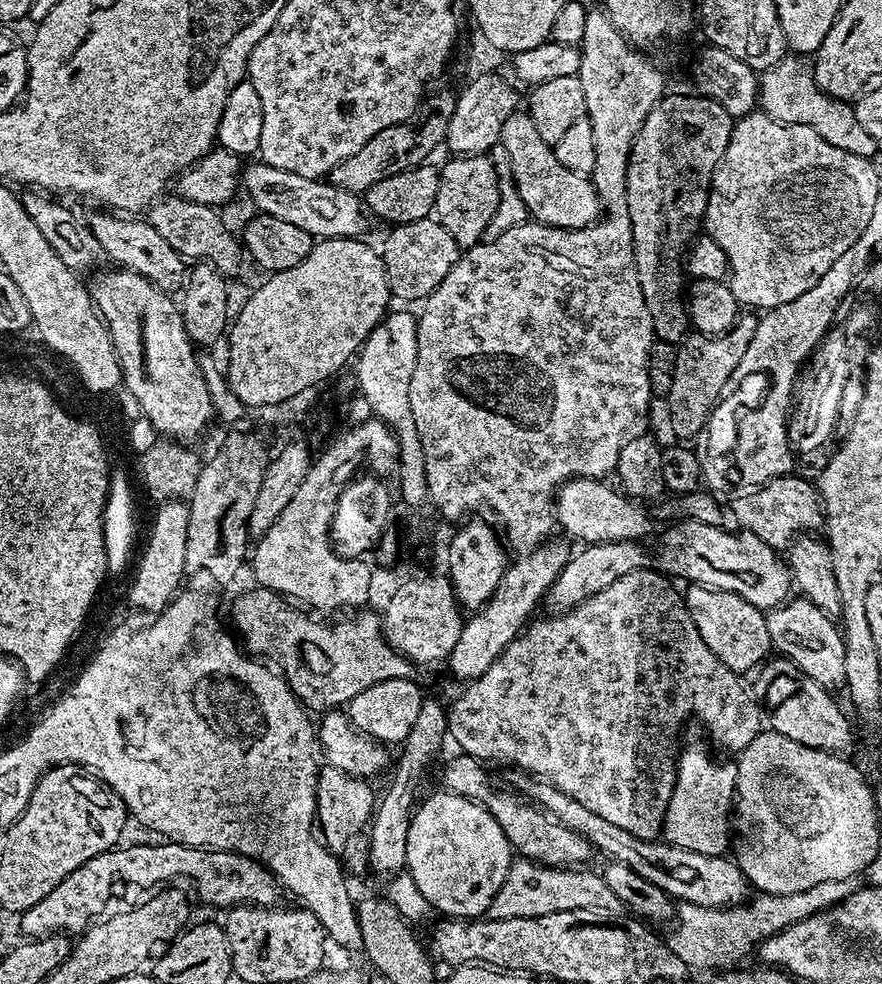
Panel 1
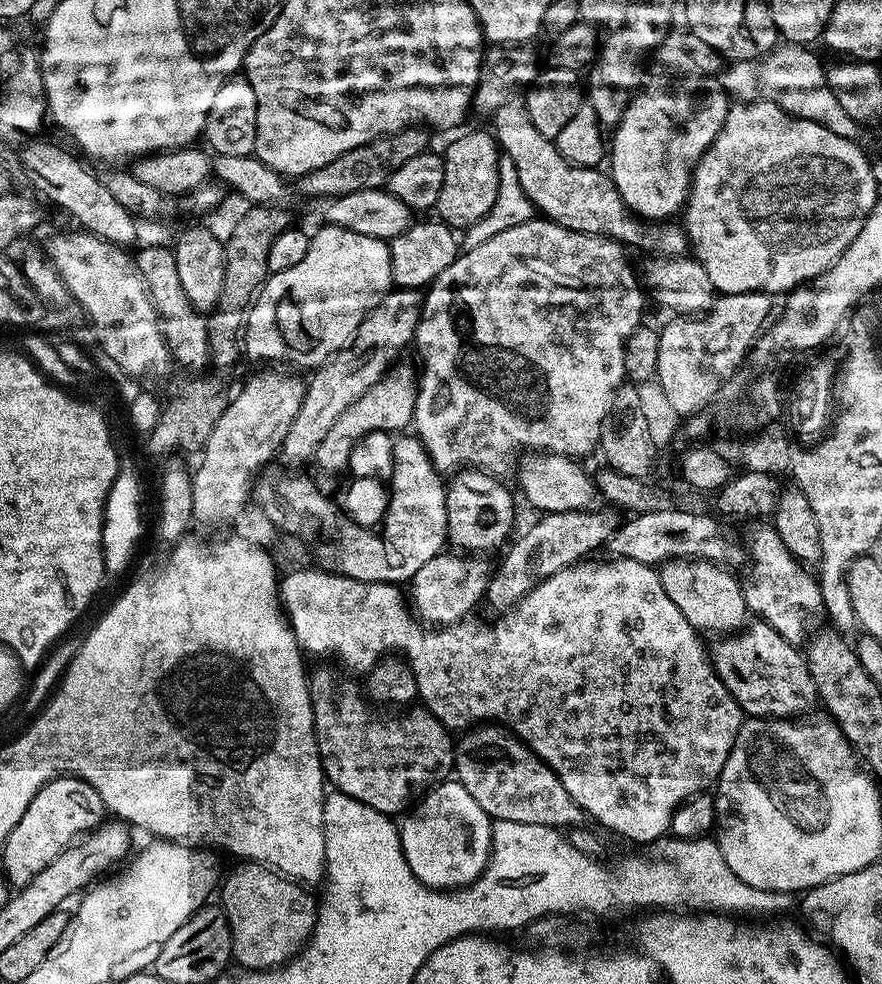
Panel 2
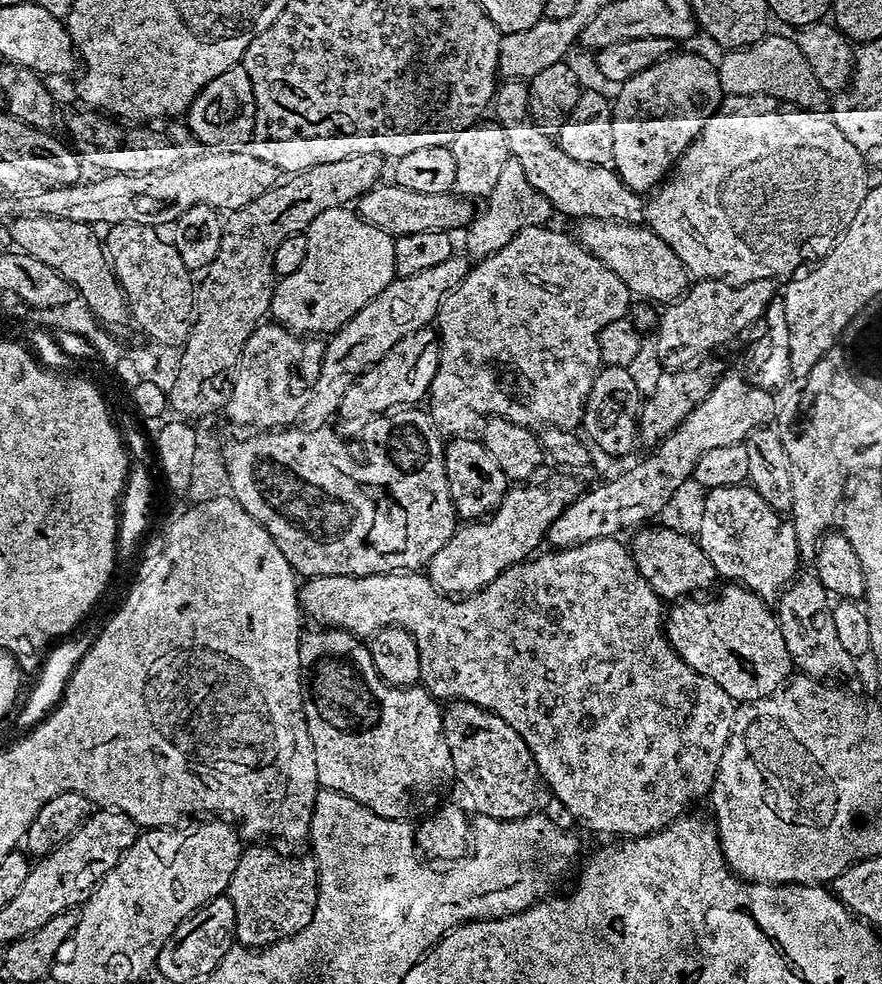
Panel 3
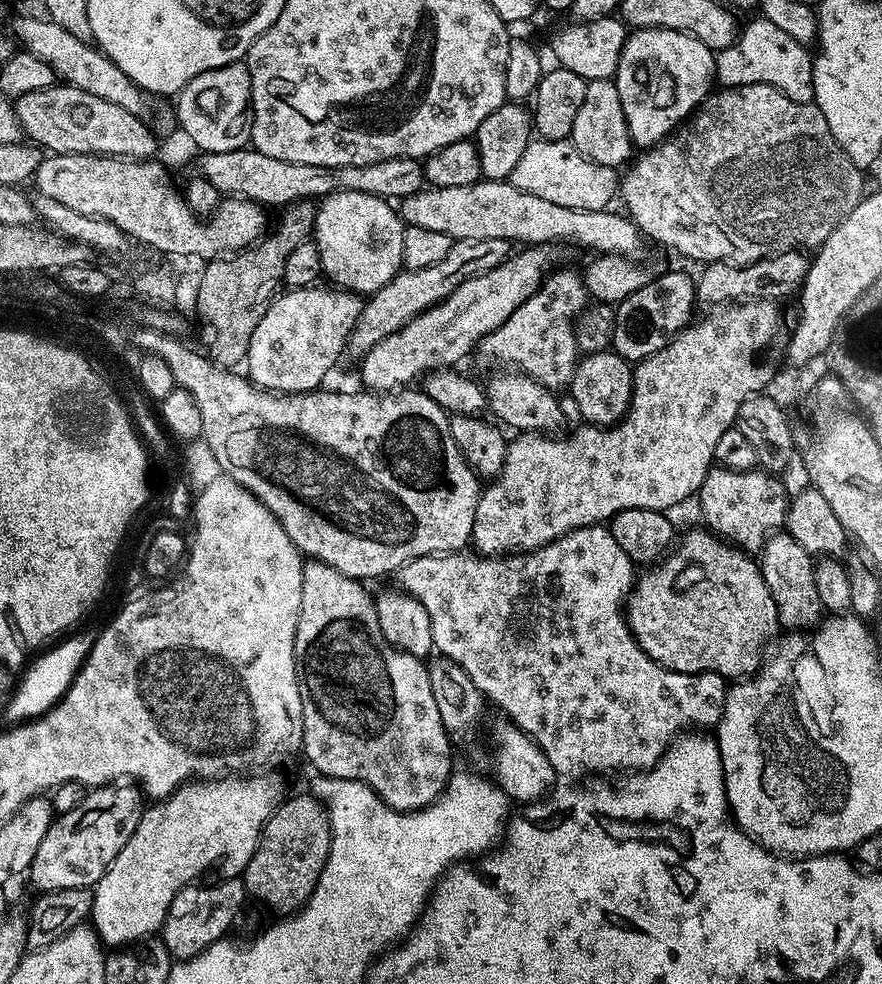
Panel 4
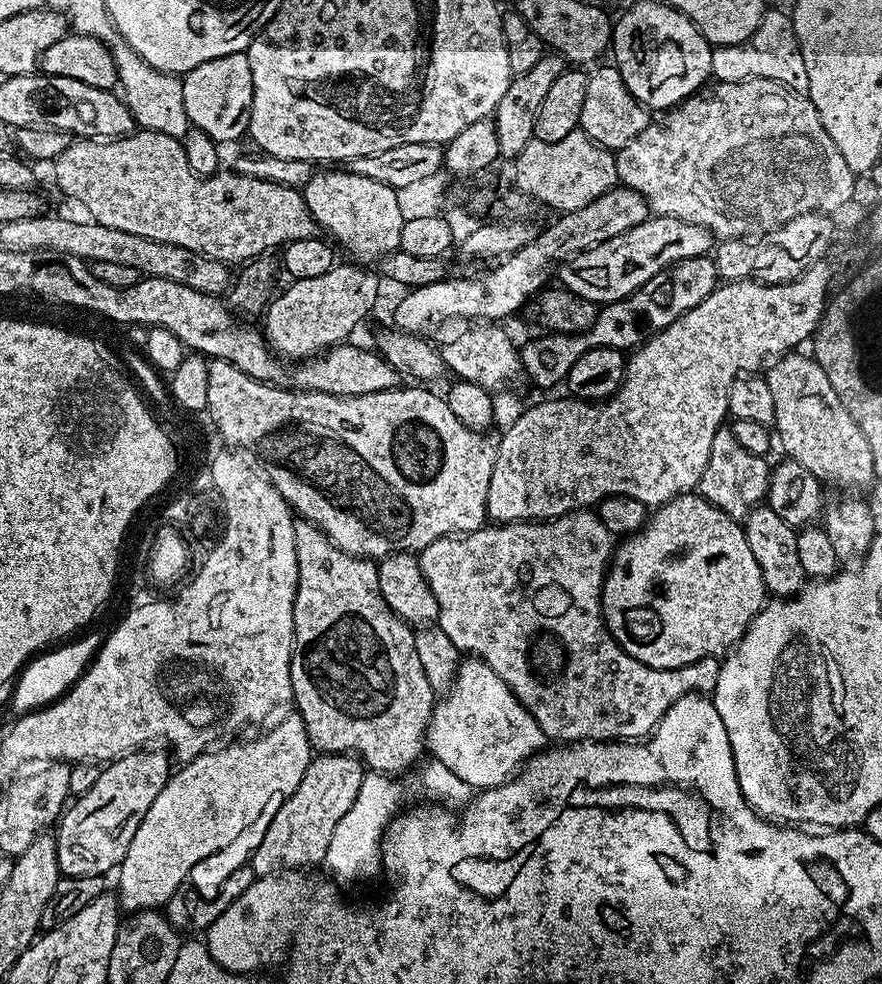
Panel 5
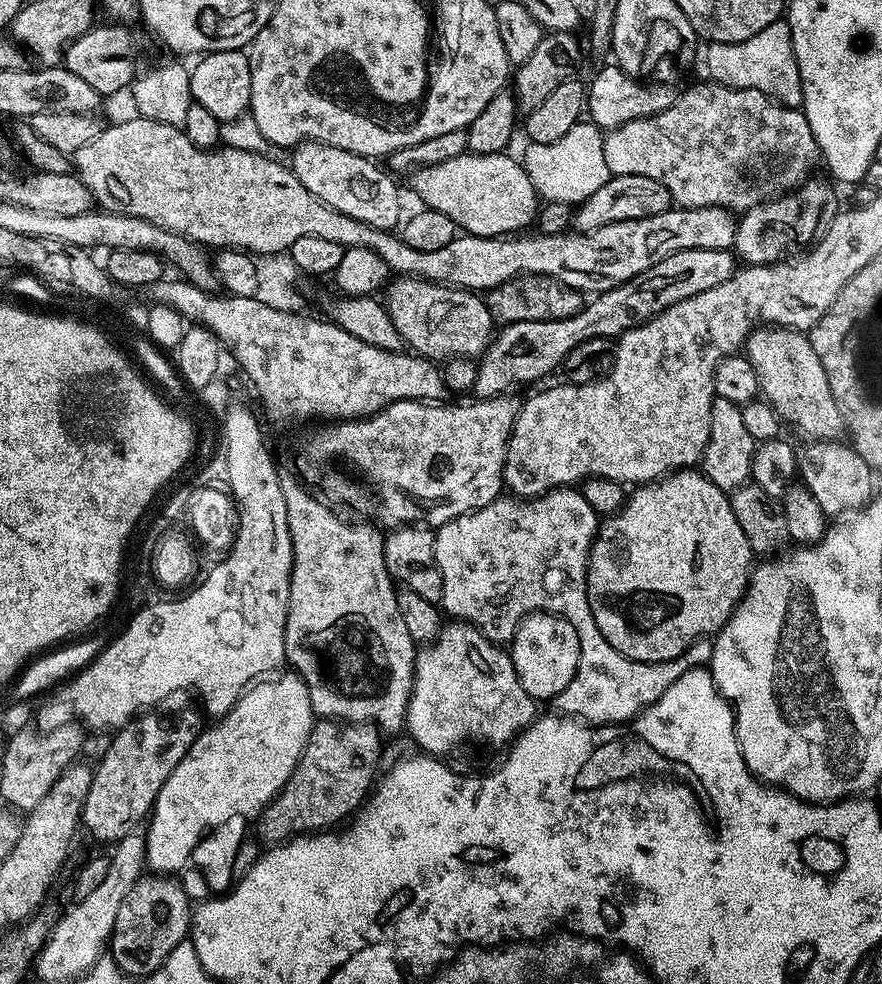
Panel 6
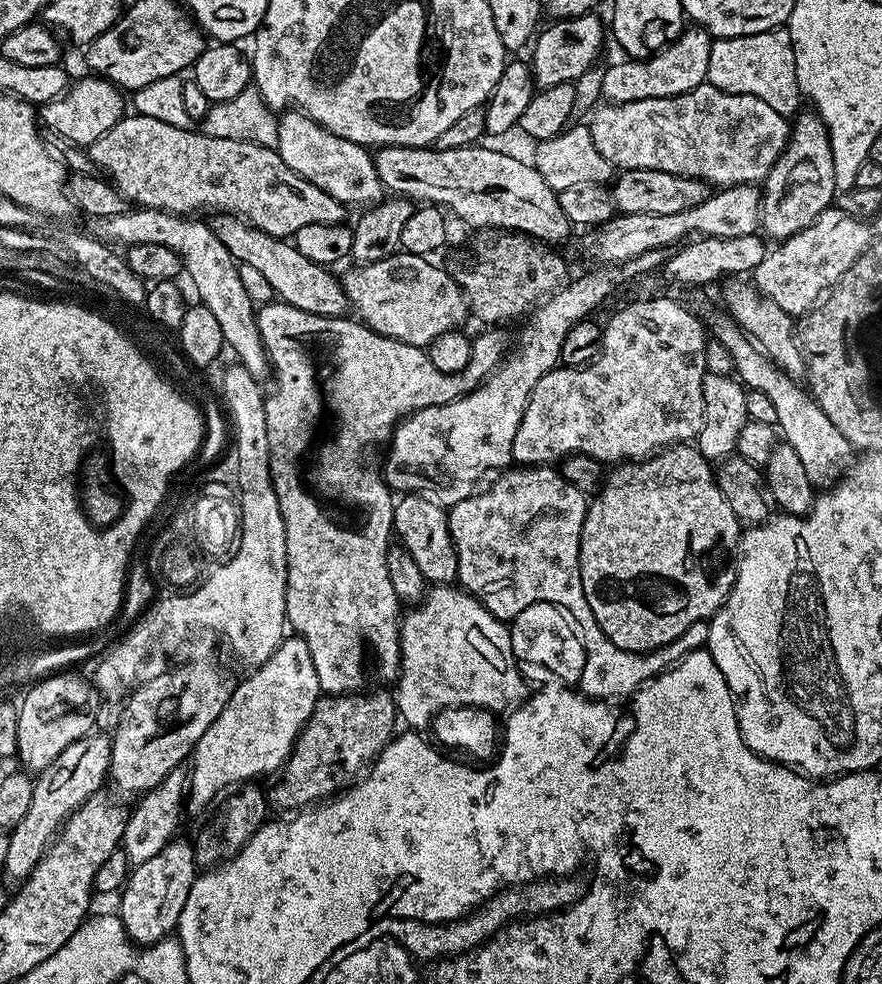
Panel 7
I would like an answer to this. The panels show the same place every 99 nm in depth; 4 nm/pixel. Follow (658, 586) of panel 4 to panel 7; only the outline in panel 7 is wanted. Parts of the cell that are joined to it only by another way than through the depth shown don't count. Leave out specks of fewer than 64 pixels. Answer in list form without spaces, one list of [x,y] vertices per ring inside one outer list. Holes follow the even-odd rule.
[[[691,443],[673,444],[647,458],[641,458],[635,462],[620,462],[613,468],[616,469],[609,476],[607,473],[606,479],[601,483],[600,491],[591,497],[588,513],[584,516],[584,525],[580,535],[582,590],[586,594],[586,602],[590,602],[590,610],[594,610],[594,618],[598,622],[602,634],[606,634],[606,638],[610,638],[610,642],[614,642],[614,646],[618,646],[627,652],[647,654],[664,650],[664,648],[667,649],[679,636],[683,636],[685,630],[694,622],[711,620],[712,616],[724,604],[724,599],[730,594],[732,584],[736,580],[736,573],[732,570],[712,572],[716,568],[716,560],[712,556],[704,557],[704,555],[711,548],[718,547],[719,544],[735,545],[741,535],[742,524],[736,519],[730,502],[726,502],[726,498],[718,486],[713,465],[700,453],[699,447],[693,446]],[[647,580],[665,580],[666,583],[677,584],[680,588],[640,588]]]

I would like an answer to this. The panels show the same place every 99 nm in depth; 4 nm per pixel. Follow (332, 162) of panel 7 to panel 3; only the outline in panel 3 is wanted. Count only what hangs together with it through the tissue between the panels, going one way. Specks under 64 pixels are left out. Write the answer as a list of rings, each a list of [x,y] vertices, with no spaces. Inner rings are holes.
[[[351,207],[322,210],[314,222],[310,222],[307,230],[308,257],[294,274],[283,277],[272,293],[270,316],[275,323],[287,326],[297,334],[331,334],[345,324],[366,302],[370,302],[386,286],[395,280],[396,263],[394,262],[394,246],[396,241],[392,234],[363,219],[358,211]]]

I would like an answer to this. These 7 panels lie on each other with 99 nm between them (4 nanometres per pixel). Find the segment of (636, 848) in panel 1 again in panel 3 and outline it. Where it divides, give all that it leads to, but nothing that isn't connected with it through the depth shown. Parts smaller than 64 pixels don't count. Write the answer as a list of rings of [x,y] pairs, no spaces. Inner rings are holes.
[[[451,701],[442,714],[443,732],[454,763],[454,778],[479,815],[495,820],[520,820],[537,807],[539,768],[525,740],[505,720],[468,701]]]

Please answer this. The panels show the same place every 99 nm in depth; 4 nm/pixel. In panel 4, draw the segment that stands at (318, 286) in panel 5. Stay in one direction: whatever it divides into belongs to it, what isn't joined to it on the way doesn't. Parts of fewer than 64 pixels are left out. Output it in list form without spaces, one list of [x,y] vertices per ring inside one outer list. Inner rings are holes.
[[[335,286],[320,288],[294,288],[281,291],[273,300],[270,310],[262,314],[262,322],[254,326],[254,338],[250,338],[248,358],[246,361],[247,379],[257,388],[264,388],[267,392],[291,394],[294,392],[314,392],[328,376],[328,371],[336,364],[340,355],[345,355],[348,339],[358,322],[364,300],[357,293],[345,292]]]

